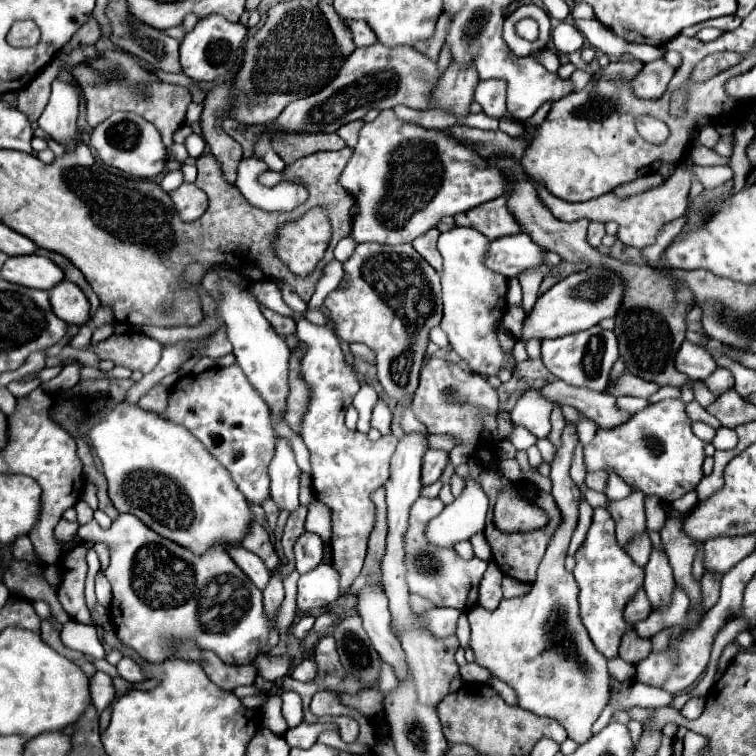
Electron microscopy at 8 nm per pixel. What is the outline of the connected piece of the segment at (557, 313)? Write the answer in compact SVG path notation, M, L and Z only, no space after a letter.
M587 268L583 272L571 274L549 288L543 296L537 298L533 310L525 316L521 328L521 342L531 338L547 340L547 338L561 338L565 334L575 334L595 326L603 318L615 316L621 296L623 296L623 282L609 270L603 268Z

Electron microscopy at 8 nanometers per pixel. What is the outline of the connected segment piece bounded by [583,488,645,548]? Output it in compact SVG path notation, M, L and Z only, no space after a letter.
M633 488L633 494L623 500L609 500L605 494L587 490L583 498L593 506L593 508L605 508L611 512L611 518L615 520L615 532L617 532L617 542L621 548L625 548L637 534L645 532L645 508L643 508L643 498L645 494L637 488Z

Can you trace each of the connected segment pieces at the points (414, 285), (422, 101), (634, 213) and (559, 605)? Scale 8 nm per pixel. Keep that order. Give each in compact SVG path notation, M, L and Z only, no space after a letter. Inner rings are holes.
M359 244L343 268L349 276L349 286L345 290L331 292L325 298L329 318L333 320L337 334L347 344L361 342L377 354L377 378L387 396L401 404L403 432L425 432L425 426L413 416L411 400L417 390L429 330L431 326L437 326L443 316L439 274L415 252L411 244ZM369 282L379 282L379 294Z
M373 44L365 48L355 48L351 56L347 56L345 64L337 78L325 86L321 92L291 102L275 122L271 122L255 140L253 156L263 160L273 172L281 172L286 165L273 148L273 134L279 132L337 132L343 124L359 120L371 108L393 108L395 104L405 104L417 110L431 108L431 92L437 86L441 72L437 62L417 52L415 48L397 46L387 48L383 44Z
M677 166L677 170L673 172L673 176L665 178L663 184L651 188L651 190L645 190L645 192L639 192L635 196L629 196L629 198L617 198L613 192L605 194L605 196L597 196L593 200L587 200L587 202L565 202L561 198L555 198L551 196L543 186L537 186L537 194L541 196L541 202L553 212L553 216L557 216L559 220L565 220L565 222L573 222L573 220L579 220L579 218L589 218L593 222L617 222L619 224L619 234L617 238L625 244L625 246L633 246L633 248L643 248L643 246L649 246L657 232L661 230L663 224L675 220L675 218L681 218L687 210L687 194L689 194L689 186L691 186L691 170L685 168L685 166Z
M567 426L563 430L563 446L551 464L553 498L561 512L561 524L551 536L531 590L525 596L501 600L493 612L483 606L473 606L467 616L471 624L471 650L475 652L475 662L507 682L517 692L523 710L557 720L567 728L571 740L585 744L591 738L593 722L609 702L609 672L605 656L593 648L593 642L581 624L577 602L579 588L573 572L565 570L565 556L571 534L577 526L577 508L581 500L581 490L569 478L575 444L575 426Z

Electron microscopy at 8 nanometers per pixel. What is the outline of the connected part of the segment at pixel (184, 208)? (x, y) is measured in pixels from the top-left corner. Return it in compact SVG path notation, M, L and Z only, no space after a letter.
M181 184L171 192L175 210L185 222L197 220L207 210L207 194L199 190L195 184Z

